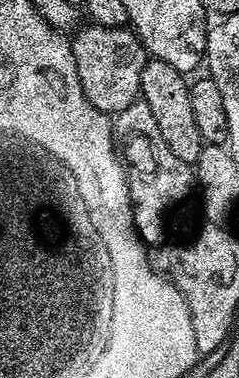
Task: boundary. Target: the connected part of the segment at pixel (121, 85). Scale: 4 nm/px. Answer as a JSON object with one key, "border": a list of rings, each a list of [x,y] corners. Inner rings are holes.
{"border":[[[84,26],[77,31],[78,35],[73,35],[70,43],[84,96],[102,114],[116,116],[133,102],[139,101],[140,76],[148,61],[146,49],[133,29],[126,26]]]}

